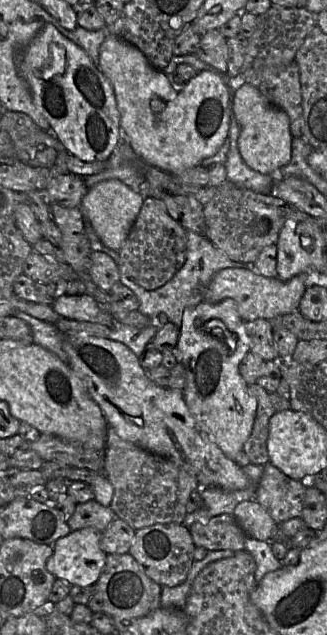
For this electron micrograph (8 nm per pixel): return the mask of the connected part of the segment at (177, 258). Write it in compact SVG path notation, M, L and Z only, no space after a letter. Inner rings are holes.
M145 198L137 219L118 253L129 278L145 290L158 289L176 274L186 260L186 230L168 214L161 199Z

